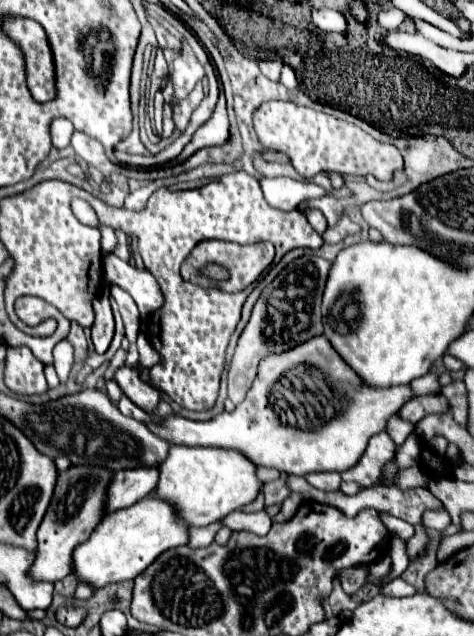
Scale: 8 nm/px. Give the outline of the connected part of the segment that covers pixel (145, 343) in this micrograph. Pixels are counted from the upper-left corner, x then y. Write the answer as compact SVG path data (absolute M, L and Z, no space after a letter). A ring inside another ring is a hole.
M140 332L137 338L137 346L140 352L140 363L142 363L142 358L145 362L151 363L151 367L155 364L159 363L161 358L154 349L152 349L152 345L145 333Z

